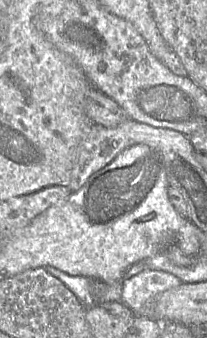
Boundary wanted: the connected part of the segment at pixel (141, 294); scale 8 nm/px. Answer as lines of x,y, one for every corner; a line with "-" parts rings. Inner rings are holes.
143,271
124,279
121,302
132,311
135,318
150,318
154,314
155,298
182,283
176,276
163,271

